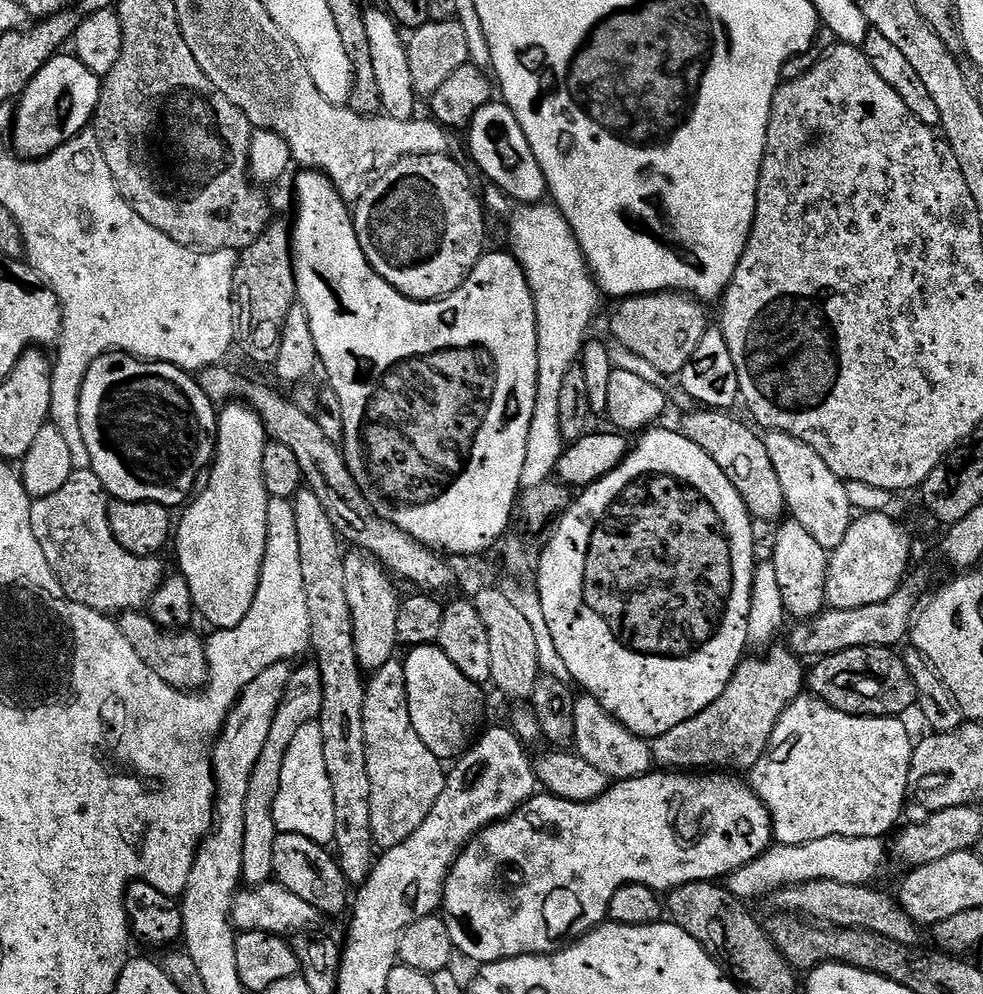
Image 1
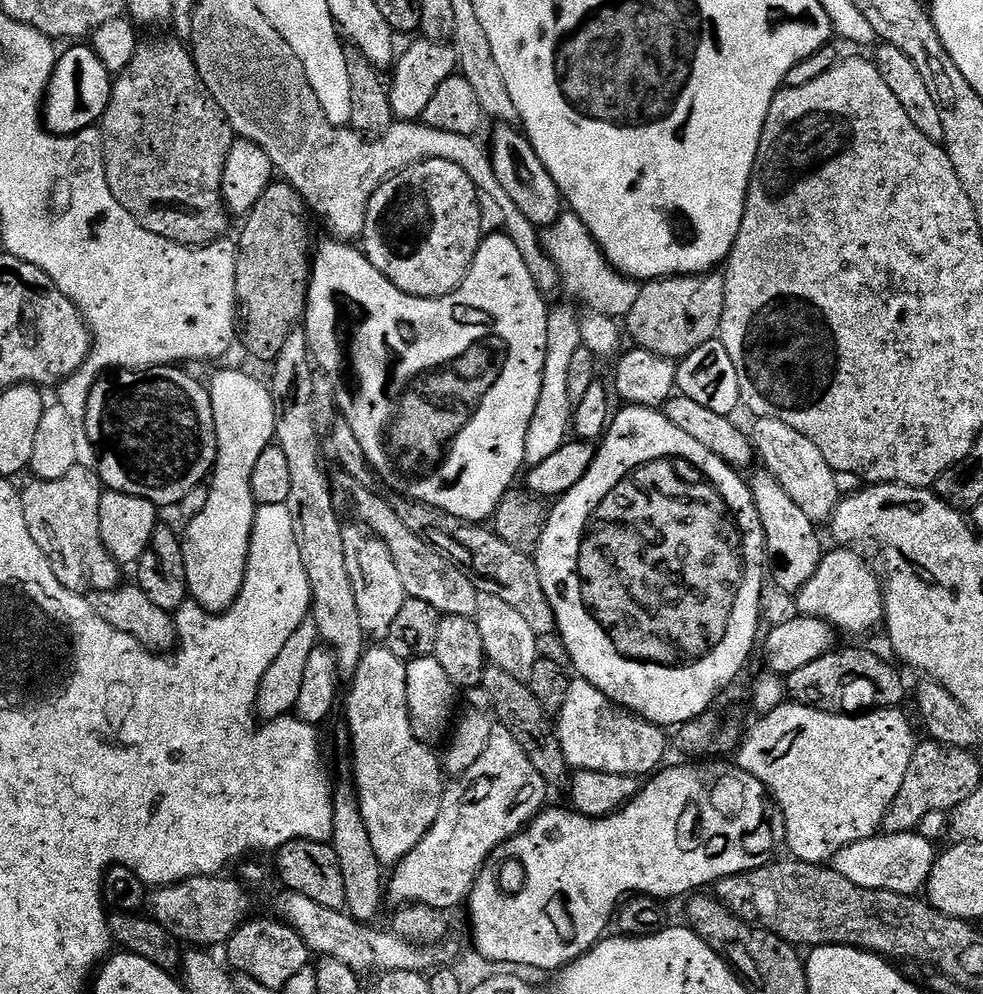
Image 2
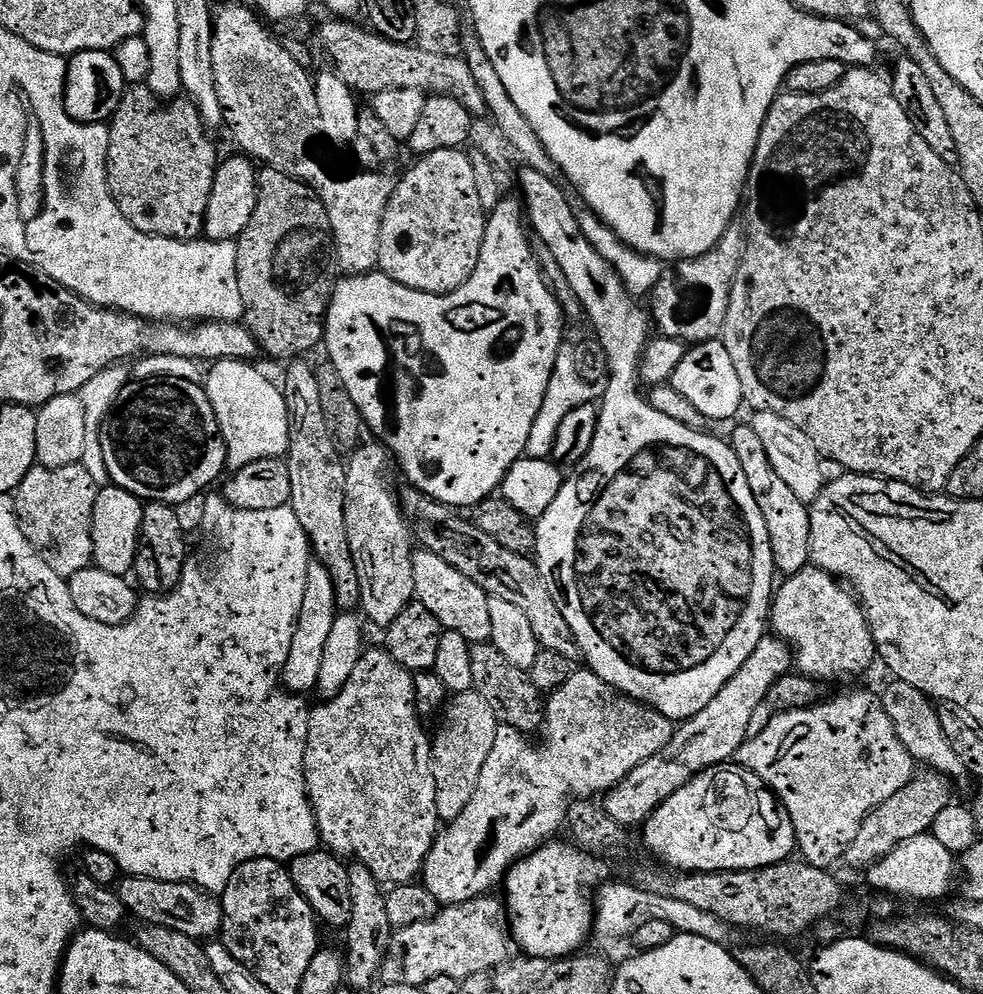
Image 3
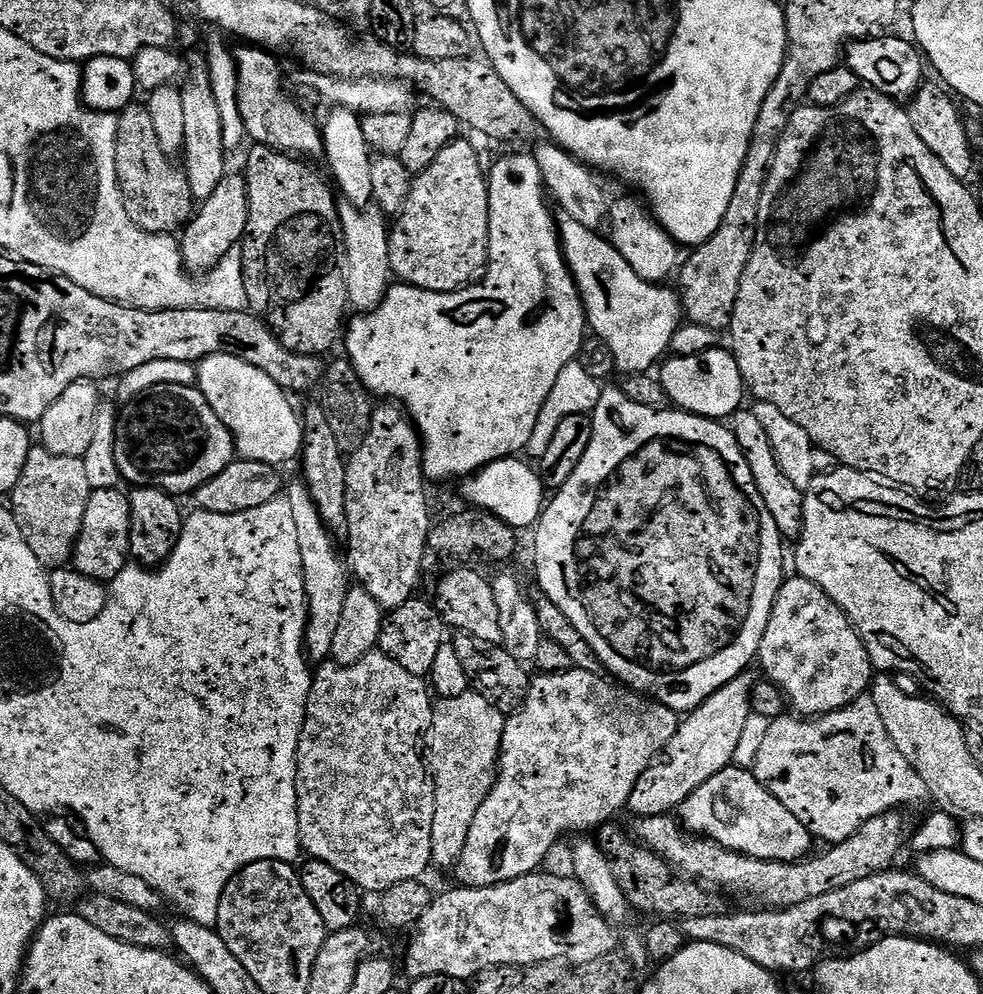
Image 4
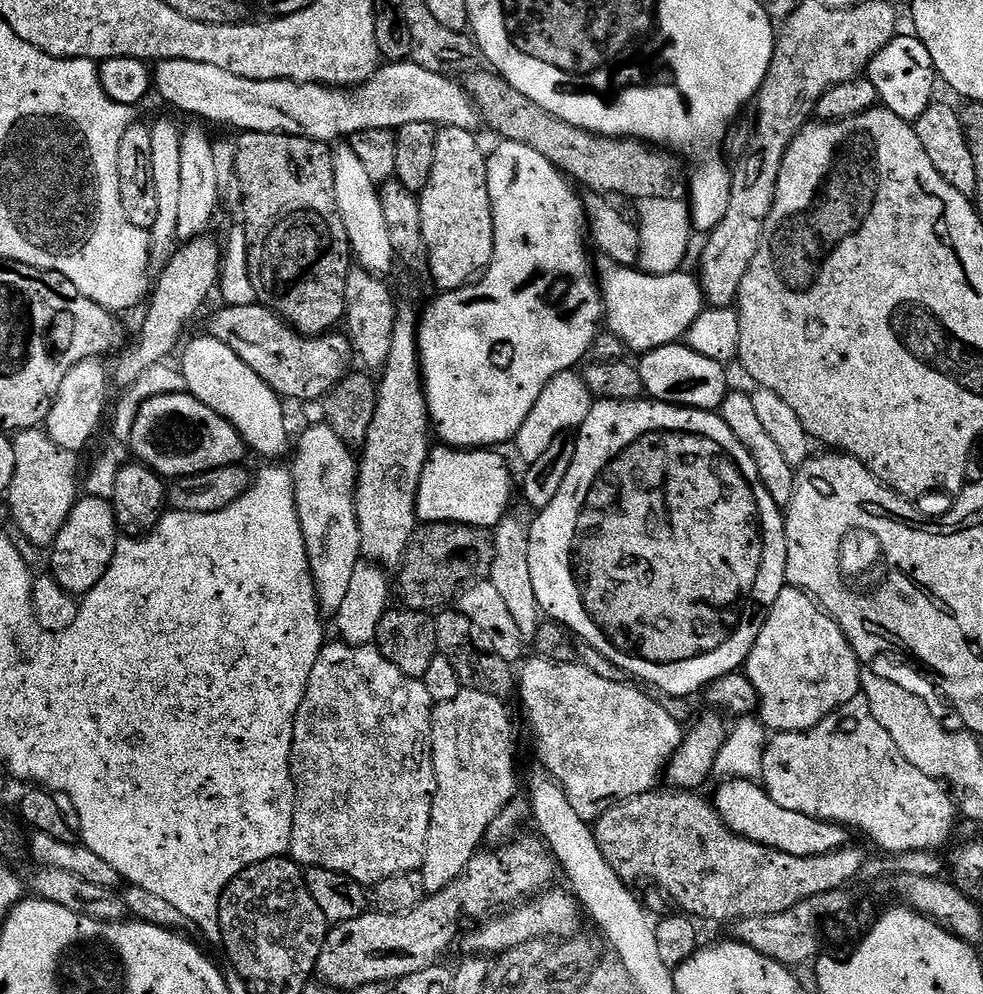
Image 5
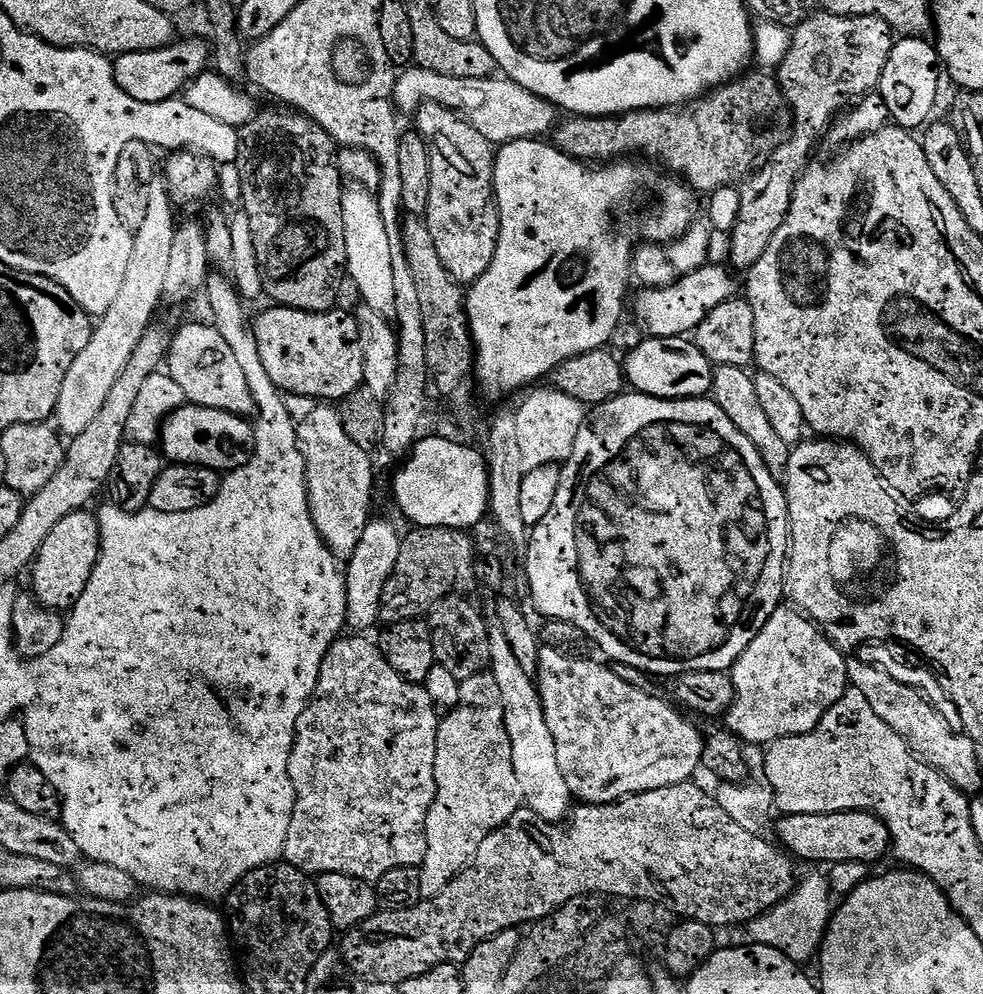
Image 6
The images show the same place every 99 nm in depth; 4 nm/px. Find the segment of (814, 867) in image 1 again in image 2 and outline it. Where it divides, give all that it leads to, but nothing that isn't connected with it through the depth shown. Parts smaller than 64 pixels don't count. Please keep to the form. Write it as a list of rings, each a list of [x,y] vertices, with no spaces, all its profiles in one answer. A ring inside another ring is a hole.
[[[917,831],[877,834],[842,849],[834,857],[834,867],[838,874],[842,874],[842,878],[850,878],[850,882],[854,882],[854,886],[862,886],[870,890],[886,890],[903,896],[916,896],[925,891],[930,878],[930,870],[936,861],[938,852],[937,849],[932,848],[935,848],[933,841],[920,836]]]

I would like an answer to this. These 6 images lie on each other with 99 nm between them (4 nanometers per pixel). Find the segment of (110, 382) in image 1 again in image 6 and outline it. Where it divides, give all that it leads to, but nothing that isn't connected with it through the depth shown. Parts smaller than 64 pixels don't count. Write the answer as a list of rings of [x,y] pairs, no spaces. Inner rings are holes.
[[[187,402],[165,417],[158,444],[171,463],[193,464],[227,474],[250,462],[255,450],[253,425],[251,419],[235,416],[233,412],[223,412]]]

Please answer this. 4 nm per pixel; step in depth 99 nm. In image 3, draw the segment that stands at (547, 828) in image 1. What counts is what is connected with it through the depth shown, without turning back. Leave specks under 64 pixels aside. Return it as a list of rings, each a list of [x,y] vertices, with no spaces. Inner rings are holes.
[[[735,762],[719,764],[717,768],[708,768],[705,772],[692,776],[690,782],[686,782],[686,786],[682,786],[682,790],[674,790],[674,794],[670,794],[670,798],[666,798],[666,802],[662,802],[662,806],[658,806],[658,810],[654,810],[654,814],[642,826],[642,832],[644,832],[644,844],[657,856],[655,859],[661,865],[667,866],[672,870],[679,870],[681,873],[749,872],[755,868],[769,868],[771,864],[782,864],[797,851],[794,822],[790,822],[790,814],[782,807],[780,801],[776,799],[776,793],[762,782],[762,778],[758,778],[753,772],[740,767]],[[556,838],[541,844],[517,860],[502,881],[510,935],[525,957],[563,960],[579,953],[584,939],[593,935],[594,890],[605,883],[608,868],[604,864],[607,863],[599,855],[567,843]]]

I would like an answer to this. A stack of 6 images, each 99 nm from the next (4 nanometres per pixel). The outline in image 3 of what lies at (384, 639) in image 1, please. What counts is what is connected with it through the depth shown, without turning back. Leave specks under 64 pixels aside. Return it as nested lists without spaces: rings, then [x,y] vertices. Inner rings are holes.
[[[379,442],[361,443],[347,457],[344,473],[346,474],[346,534],[350,538],[350,554],[354,554],[354,570],[358,570],[358,586],[360,587],[360,607],[363,619],[370,625],[377,624],[380,630],[388,627],[406,606],[413,603],[414,590],[414,537],[408,521],[404,518],[401,501],[392,493],[392,484],[388,481],[388,471],[394,468],[394,461],[387,448]]]

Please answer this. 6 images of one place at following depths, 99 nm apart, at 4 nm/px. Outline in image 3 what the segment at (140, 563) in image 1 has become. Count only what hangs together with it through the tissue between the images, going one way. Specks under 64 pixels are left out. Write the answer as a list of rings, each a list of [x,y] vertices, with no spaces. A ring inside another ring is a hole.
[[[71,464],[61,468],[34,467],[30,474],[16,487],[14,499],[16,502],[16,517],[22,526],[22,534],[34,546],[34,550],[54,570],[54,574],[65,578],[78,574],[78,570],[86,570],[92,564],[92,519],[94,518],[94,502],[98,485],[94,478],[81,464]]]

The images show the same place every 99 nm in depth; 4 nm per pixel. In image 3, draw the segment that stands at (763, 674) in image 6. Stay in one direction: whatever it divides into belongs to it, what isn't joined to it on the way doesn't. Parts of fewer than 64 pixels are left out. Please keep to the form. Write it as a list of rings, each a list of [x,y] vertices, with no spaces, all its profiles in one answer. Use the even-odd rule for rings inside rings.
[[[809,566],[798,574],[787,577],[783,583],[781,588],[779,585],[775,589],[774,599],[770,604],[770,628],[790,645],[799,675],[808,676],[817,682],[844,680],[847,676],[862,675],[872,663],[877,663],[876,643],[863,607],[851,591],[844,592],[845,585],[837,577],[818,567]]]

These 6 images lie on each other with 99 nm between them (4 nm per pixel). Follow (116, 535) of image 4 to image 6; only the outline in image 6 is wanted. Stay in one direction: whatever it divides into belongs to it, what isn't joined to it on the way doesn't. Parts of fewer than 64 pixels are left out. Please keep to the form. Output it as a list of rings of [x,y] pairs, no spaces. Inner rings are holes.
[[[85,510],[66,514],[54,530],[50,530],[42,550],[38,550],[30,565],[31,591],[45,604],[64,614],[83,601],[84,591],[94,574],[94,566],[100,557],[100,522],[95,511]]]

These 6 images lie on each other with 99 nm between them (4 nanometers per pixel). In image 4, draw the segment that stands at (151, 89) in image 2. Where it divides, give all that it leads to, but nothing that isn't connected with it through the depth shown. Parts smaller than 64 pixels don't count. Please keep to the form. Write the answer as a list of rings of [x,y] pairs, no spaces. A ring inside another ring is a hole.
[[[139,102],[129,104],[118,116],[116,177],[120,183],[120,199],[126,206],[126,214],[130,214],[132,221],[142,230],[172,234],[183,229],[194,215],[194,201],[188,179],[172,163],[162,146],[158,146],[147,107]]]

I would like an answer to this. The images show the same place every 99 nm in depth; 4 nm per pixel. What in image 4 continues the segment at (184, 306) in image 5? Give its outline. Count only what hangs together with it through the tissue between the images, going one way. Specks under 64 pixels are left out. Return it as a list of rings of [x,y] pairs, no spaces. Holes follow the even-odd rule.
[[[225,174],[215,187],[214,194],[202,201],[198,211],[182,229],[179,242],[184,267],[192,274],[207,274],[223,256],[230,254],[230,250],[243,241],[247,221],[248,191],[244,177]]]

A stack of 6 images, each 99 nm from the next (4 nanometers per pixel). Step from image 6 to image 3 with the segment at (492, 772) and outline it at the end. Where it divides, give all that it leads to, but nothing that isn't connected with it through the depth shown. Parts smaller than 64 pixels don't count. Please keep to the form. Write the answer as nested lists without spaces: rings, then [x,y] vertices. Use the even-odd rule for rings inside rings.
[[[474,690],[455,693],[445,703],[439,720],[436,736],[434,732],[431,737],[432,773],[438,814],[441,821],[450,822],[458,818],[458,814],[466,808],[466,802],[470,802],[478,786],[478,774],[482,774],[482,766],[486,766],[490,750],[494,750],[494,734],[498,734],[501,723],[497,720],[494,710],[490,710],[486,698],[482,698],[482,694]]]

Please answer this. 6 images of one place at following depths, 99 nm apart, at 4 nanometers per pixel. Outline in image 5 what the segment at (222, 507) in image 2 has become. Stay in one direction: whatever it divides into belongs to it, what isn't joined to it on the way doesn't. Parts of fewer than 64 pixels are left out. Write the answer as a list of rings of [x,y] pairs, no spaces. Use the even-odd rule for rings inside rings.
[[[201,334],[197,340],[189,342],[184,361],[179,362],[178,368],[185,376],[187,391],[232,423],[251,451],[253,448],[260,456],[280,456],[287,448],[289,451],[288,424],[284,421],[285,405],[281,397],[269,384],[262,382],[230,346],[222,346],[213,336]]]

